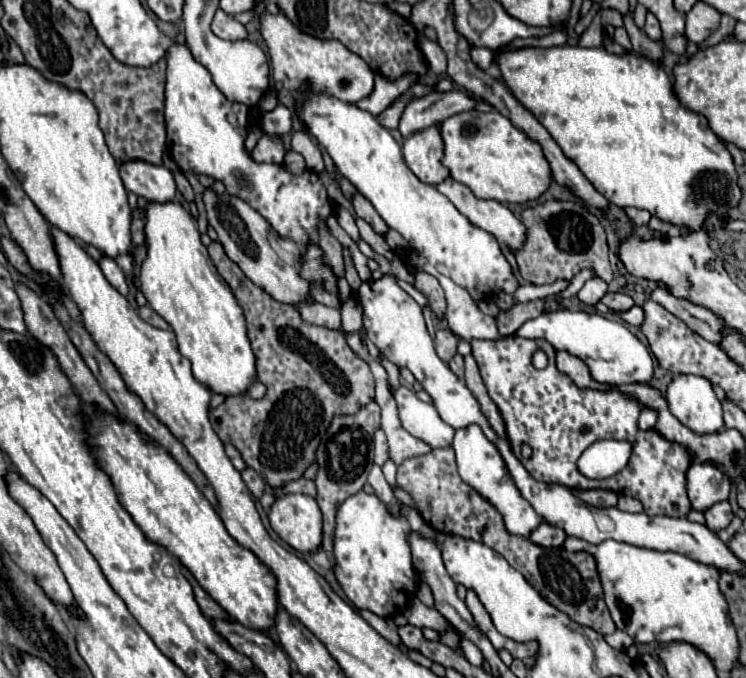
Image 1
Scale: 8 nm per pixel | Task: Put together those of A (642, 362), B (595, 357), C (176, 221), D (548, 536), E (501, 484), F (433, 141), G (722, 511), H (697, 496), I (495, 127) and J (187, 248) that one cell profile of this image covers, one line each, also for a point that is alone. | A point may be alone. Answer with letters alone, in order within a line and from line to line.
A B
C J
D
E
F
G
H
I

